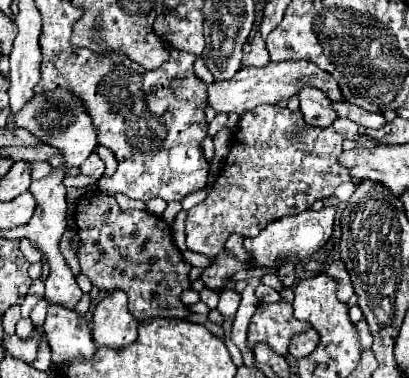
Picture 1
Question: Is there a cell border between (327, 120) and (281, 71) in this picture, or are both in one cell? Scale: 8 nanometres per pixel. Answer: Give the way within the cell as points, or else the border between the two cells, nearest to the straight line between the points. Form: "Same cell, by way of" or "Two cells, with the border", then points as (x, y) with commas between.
Two cells, with the border (296, 96), (298, 89), (304, 88), (305, 86), (309, 85), (325, 92), (325, 94), (332, 100), (332, 102)

